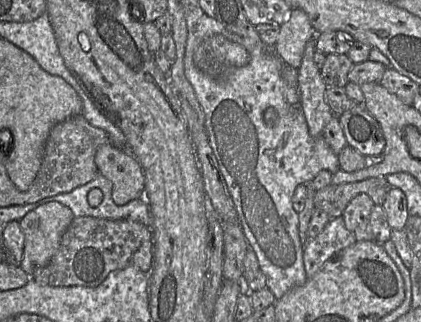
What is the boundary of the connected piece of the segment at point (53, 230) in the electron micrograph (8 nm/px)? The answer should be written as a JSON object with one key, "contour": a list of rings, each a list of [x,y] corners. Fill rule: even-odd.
{"contour":[[[50,202],[28,212],[19,221],[25,238],[20,267],[28,276],[49,263],[74,218],[69,207]]]}

